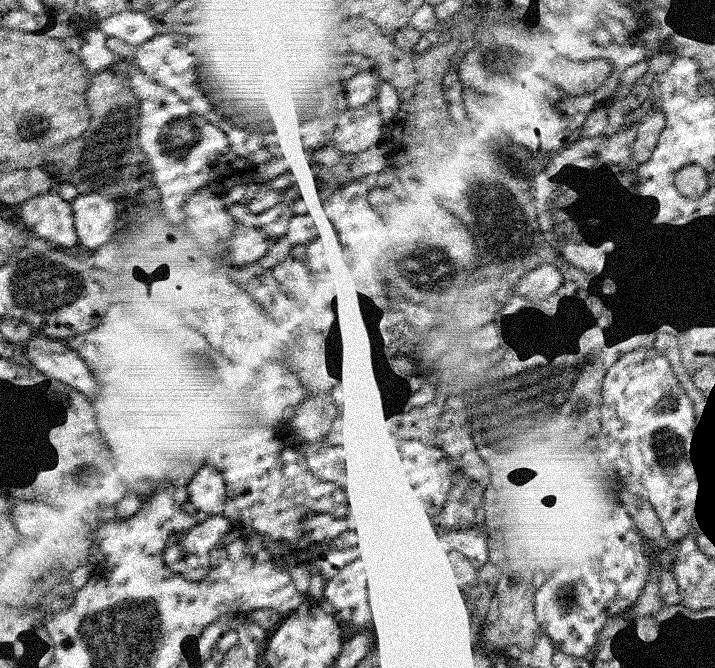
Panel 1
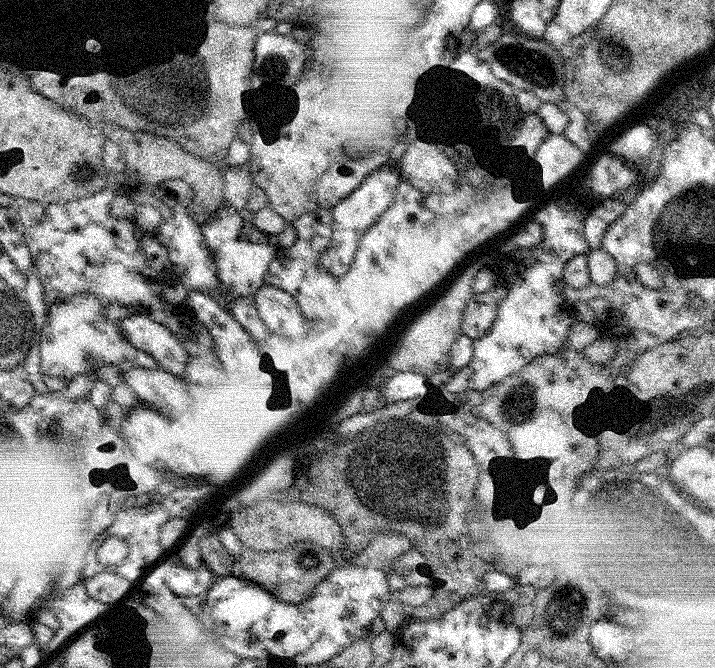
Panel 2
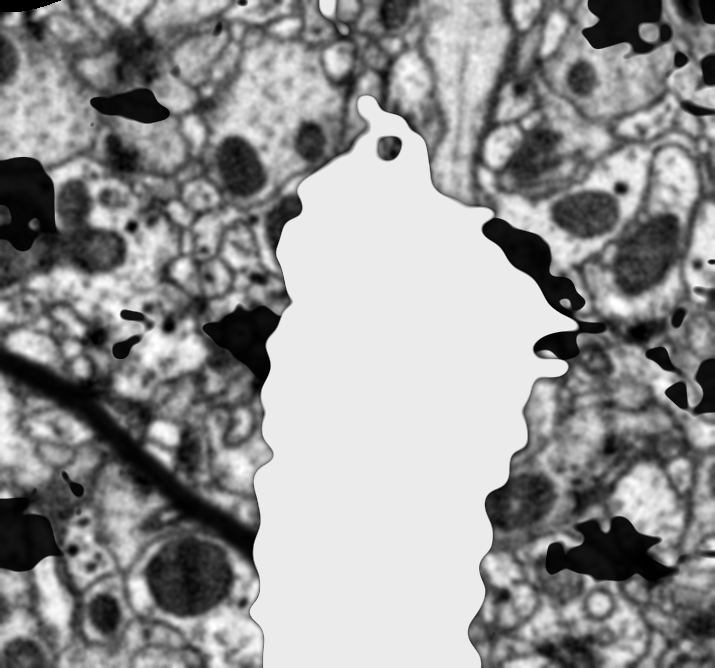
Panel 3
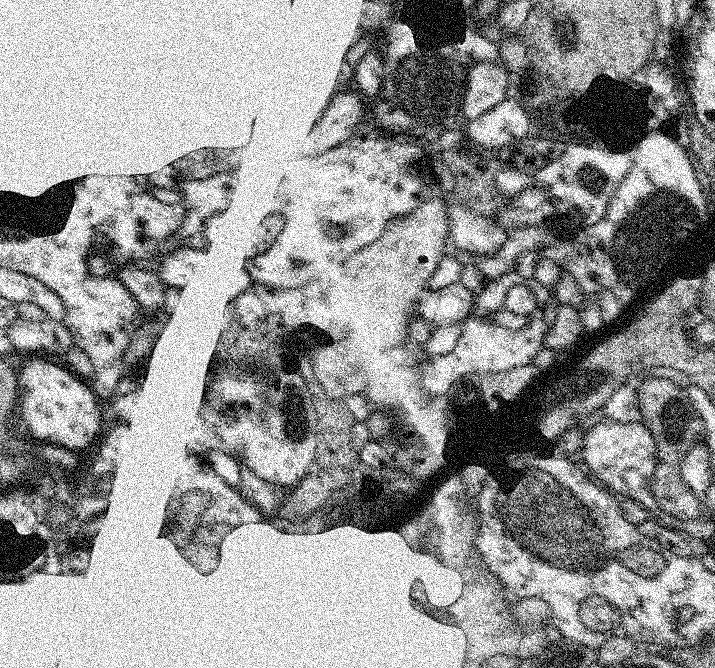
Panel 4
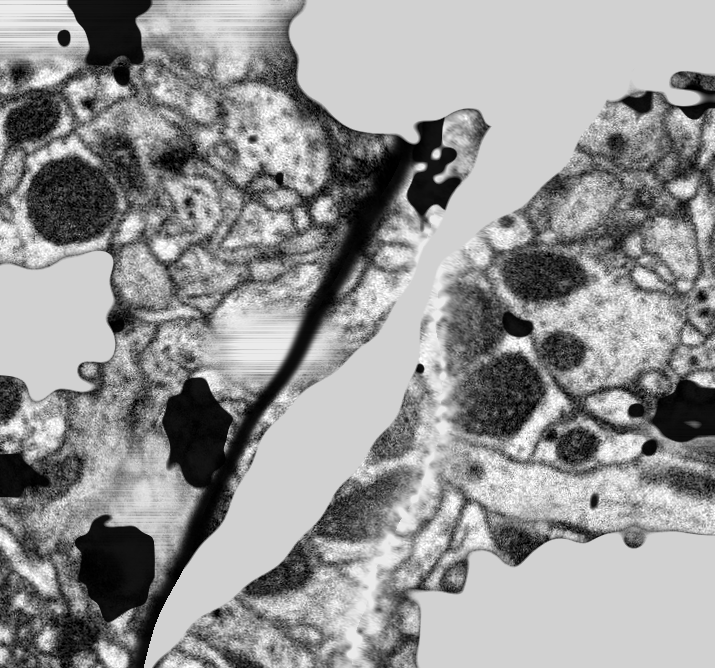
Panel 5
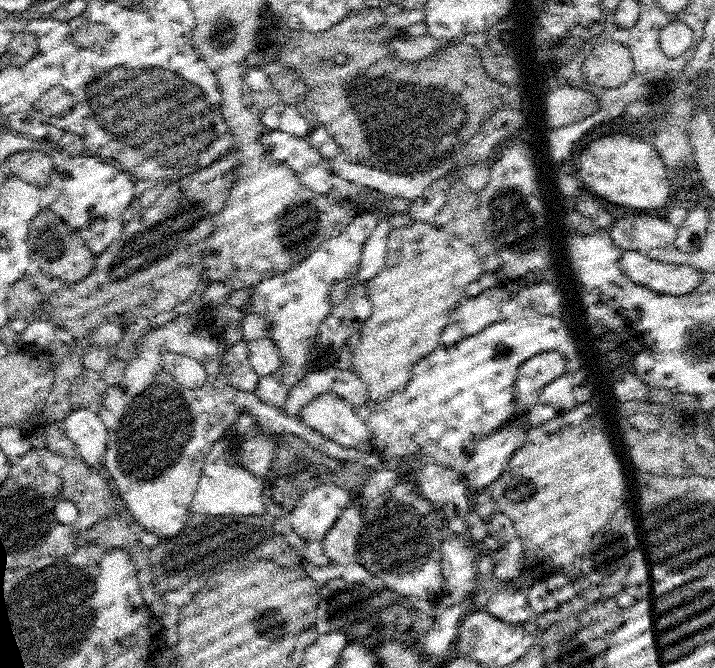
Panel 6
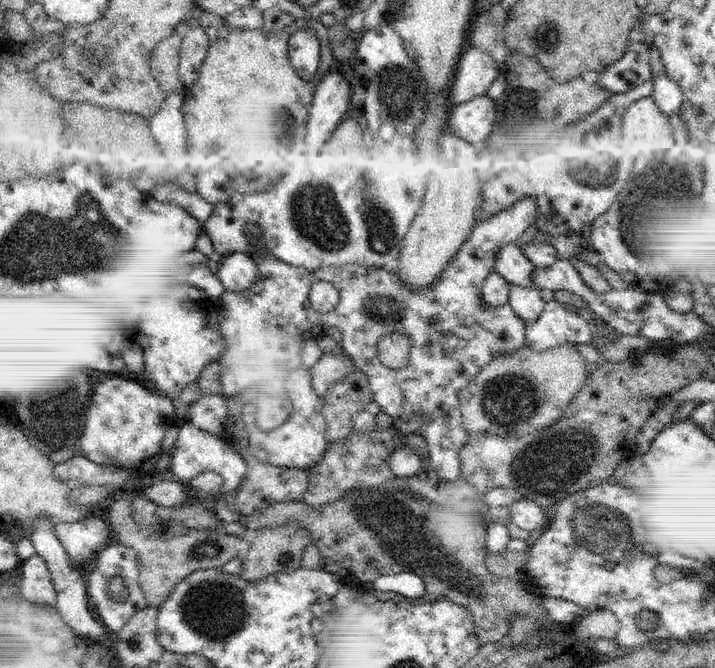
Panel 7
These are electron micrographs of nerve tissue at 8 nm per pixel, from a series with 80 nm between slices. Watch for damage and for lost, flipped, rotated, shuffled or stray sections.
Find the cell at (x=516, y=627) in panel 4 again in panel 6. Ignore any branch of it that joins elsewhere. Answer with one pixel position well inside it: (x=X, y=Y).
(x=269, y=224)

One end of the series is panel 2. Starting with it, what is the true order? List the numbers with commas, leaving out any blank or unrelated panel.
2, 6, 4, 1, 7, 3, 5

